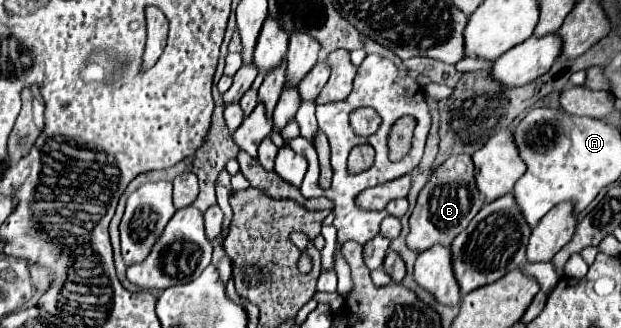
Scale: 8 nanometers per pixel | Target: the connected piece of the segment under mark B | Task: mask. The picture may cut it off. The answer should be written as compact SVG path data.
M458 155L448 157L430 177L430 181L424 185L424 189L418 195L416 209L410 215L410 233L406 237L408 249L414 253L422 253L436 243L450 245L454 237L466 229L466 225L472 221L472 217L482 207L482 197L474 185L474 163L470 155Z

